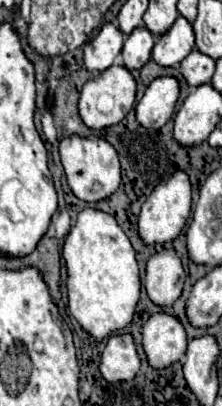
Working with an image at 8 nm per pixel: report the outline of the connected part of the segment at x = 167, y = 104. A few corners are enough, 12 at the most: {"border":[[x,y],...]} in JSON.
{"border":[[174,77],[154,79],[136,119],[146,129],[168,123],[178,101]]}

